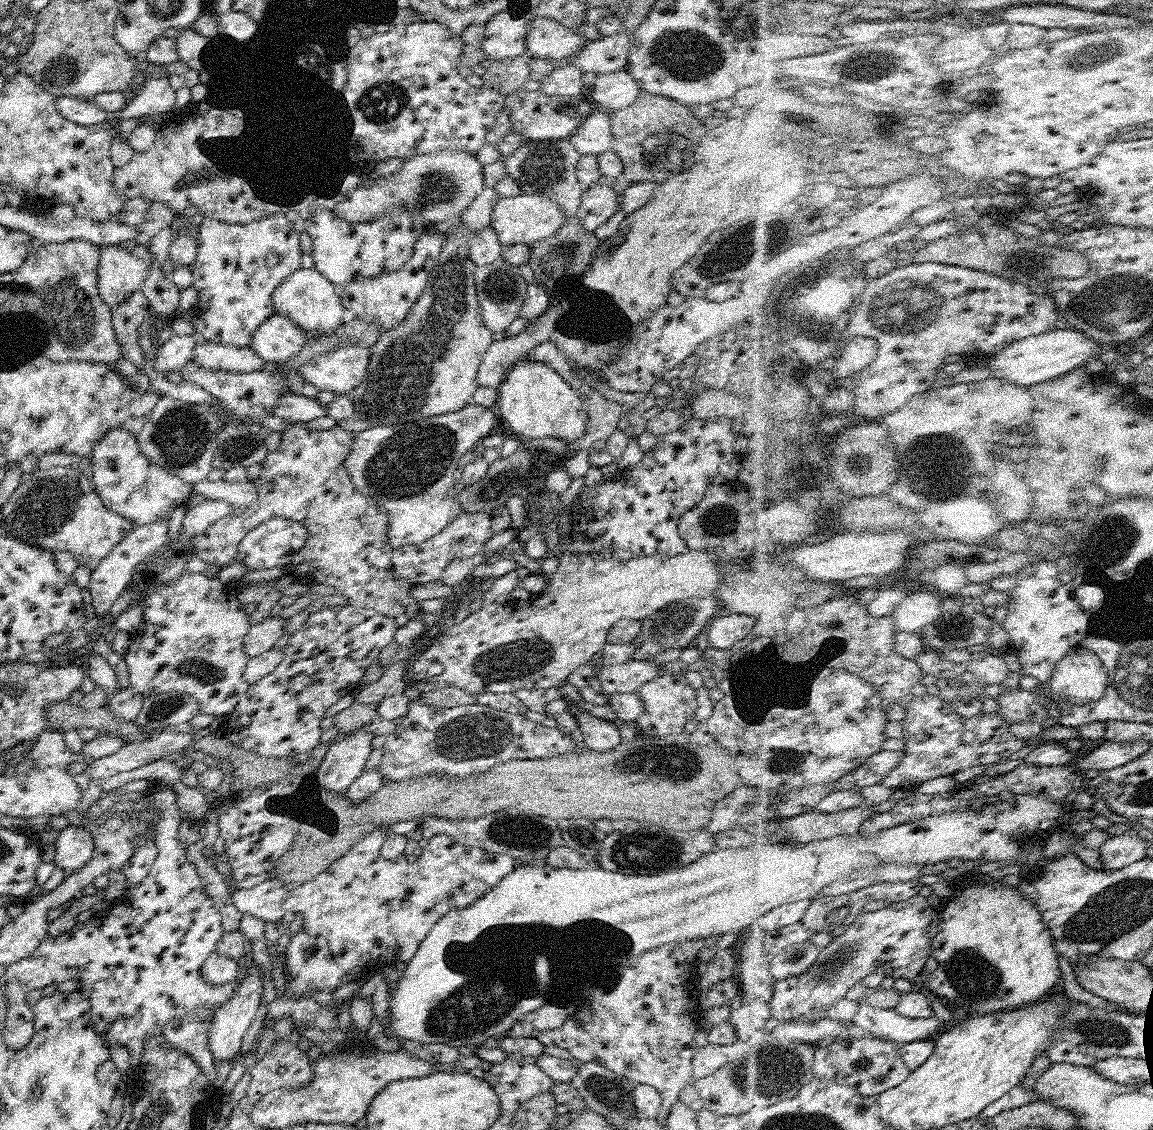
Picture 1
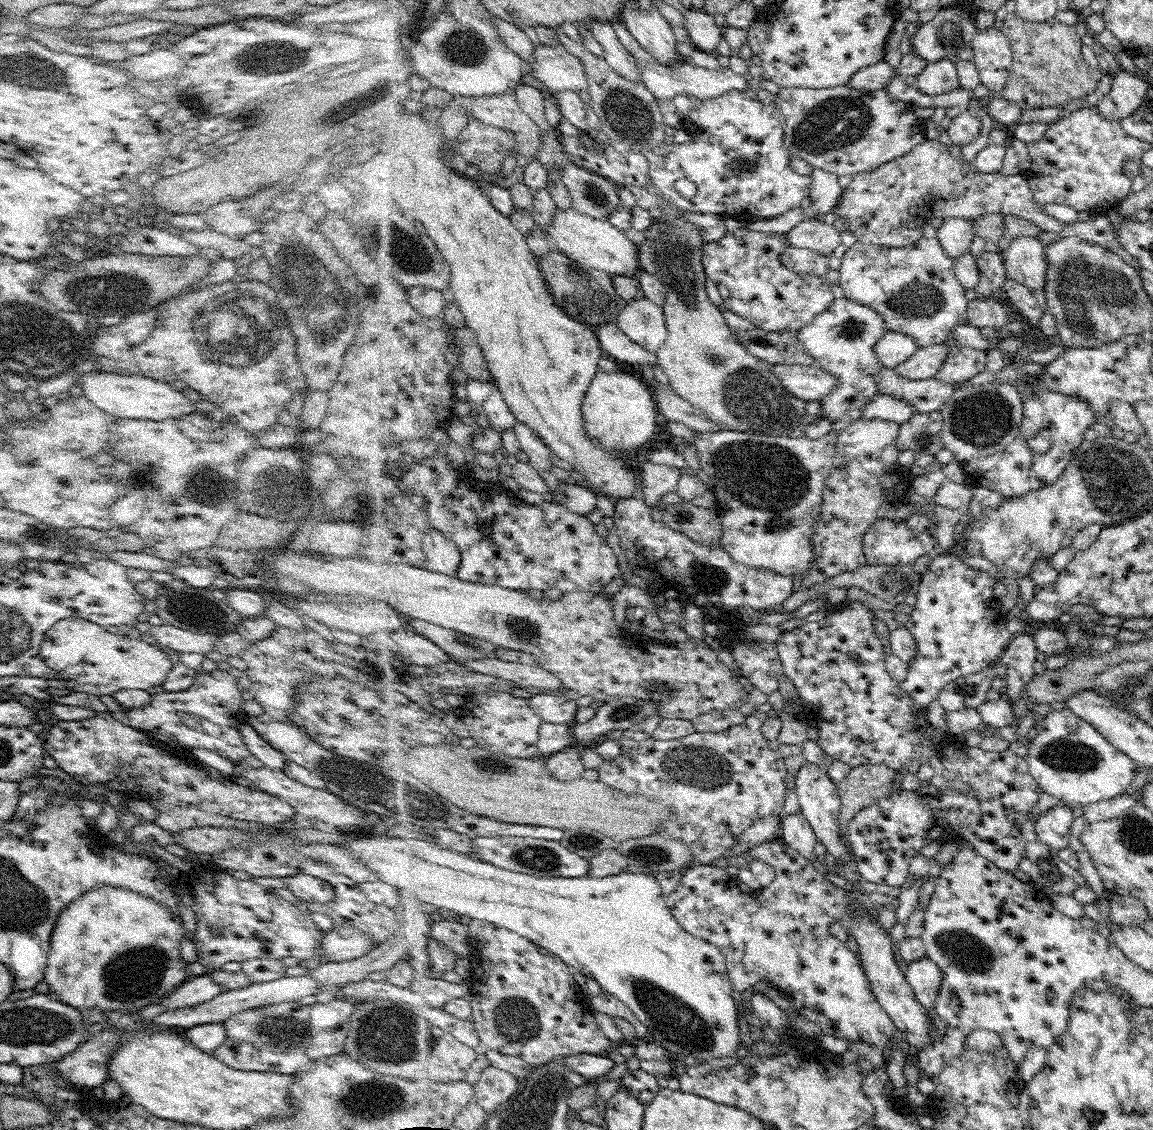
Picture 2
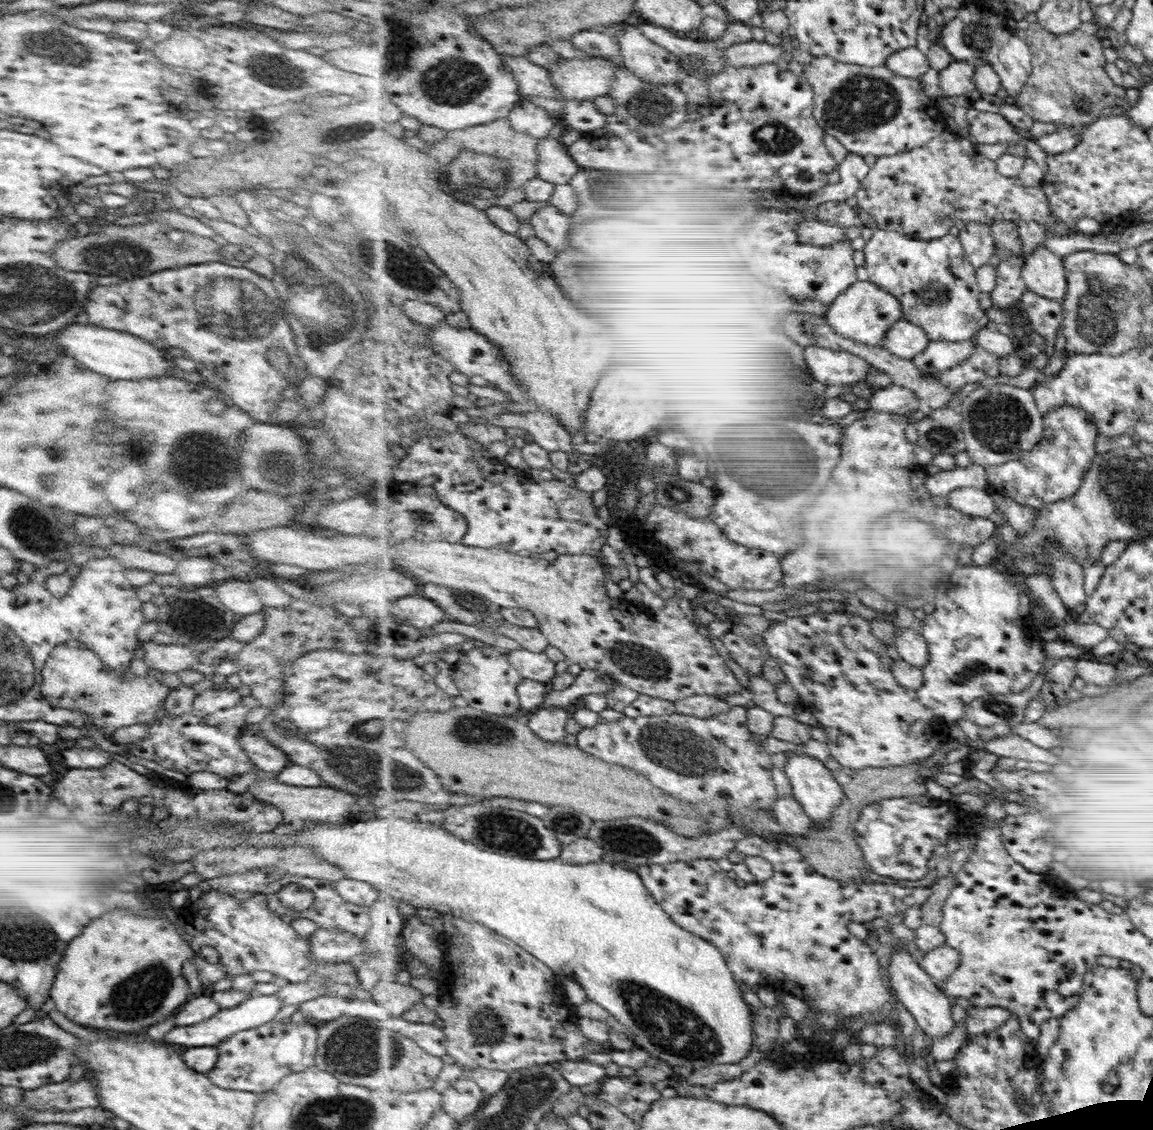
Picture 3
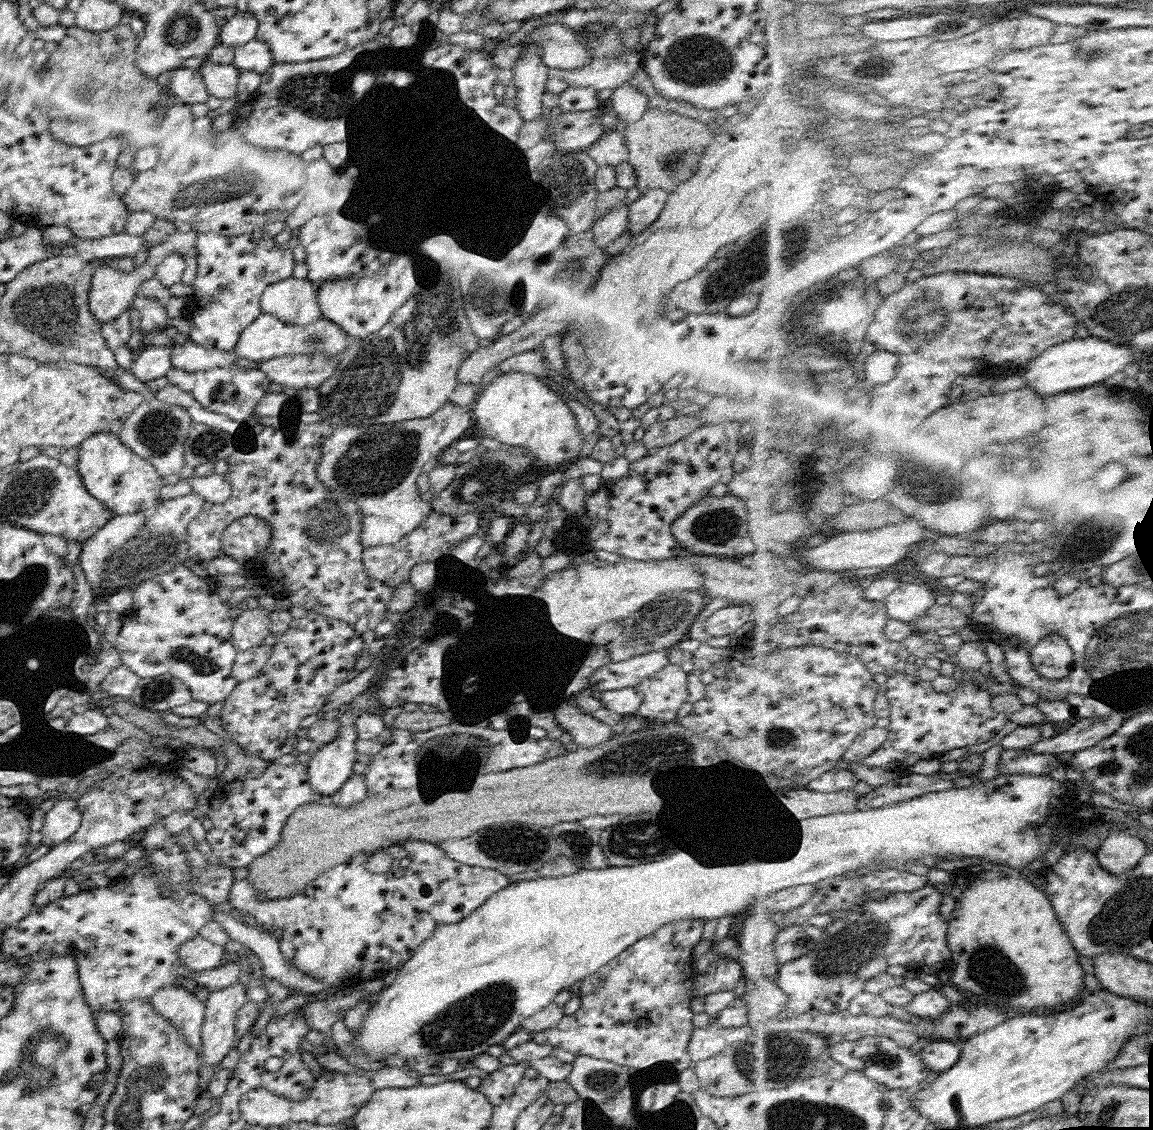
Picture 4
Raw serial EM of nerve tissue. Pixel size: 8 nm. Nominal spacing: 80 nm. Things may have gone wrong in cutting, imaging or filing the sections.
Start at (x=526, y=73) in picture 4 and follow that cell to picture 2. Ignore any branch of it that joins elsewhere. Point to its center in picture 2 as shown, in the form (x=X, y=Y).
(x=616, y=56)

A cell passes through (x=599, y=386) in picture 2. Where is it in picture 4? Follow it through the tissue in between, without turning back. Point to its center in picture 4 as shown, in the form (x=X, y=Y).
(x=517, y=409)

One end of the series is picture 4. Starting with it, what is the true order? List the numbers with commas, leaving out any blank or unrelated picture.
4, 1, 3, 2

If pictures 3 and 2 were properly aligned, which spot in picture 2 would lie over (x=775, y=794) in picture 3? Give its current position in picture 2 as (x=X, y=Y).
(x=785, y=800)

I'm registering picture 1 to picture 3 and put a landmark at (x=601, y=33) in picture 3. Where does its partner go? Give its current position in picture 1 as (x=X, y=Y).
(x=556, y=0)

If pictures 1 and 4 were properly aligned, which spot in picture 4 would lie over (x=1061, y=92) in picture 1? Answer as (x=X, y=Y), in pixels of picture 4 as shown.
(x=1072, y=88)

